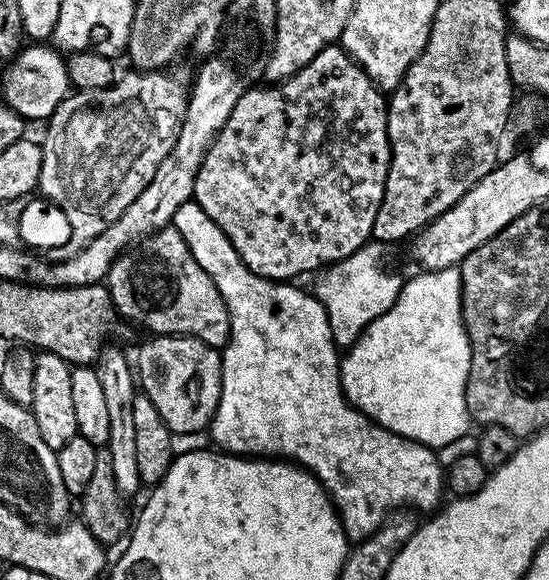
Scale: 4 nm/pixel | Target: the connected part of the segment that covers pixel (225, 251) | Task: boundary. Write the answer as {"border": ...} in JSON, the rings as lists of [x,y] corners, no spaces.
{"border":[[[194,199],[181,203],[181,207],[177,207],[173,227],[181,235],[181,239],[189,247],[189,251],[193,251],[193,259],[197,259],[197,263],[201,263],[203,270],[213,279],[217,291],[221,291],[221,295],[225,299],[225,307],[229,311],[229,319],[231,320],[231,338],[228,339],[226,345],[222,346],[221,349],[223,358],[221,399],[217,403],[217,411],[213,415],[209,426],[209,434],[211,433],[212,439],[219,444],[216,446],[231,455],[246,455],[256,459],[282,459],[312,473],[326,489],[328,497],[331,498],[331,504],[335,507],[335,512],[339,514],[339,520],[343,522],[343,530],[347,533],[347,540],[351,543],[358,543],[366,539],[366,537],[370,537],[372,533],[376,533],[379,530],[379,526],[386,521],[388,513],[398,510],[400,507],[410,507],[415,511],[431,508],[431,510],[434,510],[444,500],[442,497],[443,493],[445,494],[445,469],[442,464],[439,466],[440,454],[427,445],[411,441],[409,438],[402,437],[396,433],[390,433],[385,427],[378,425],[376,421],[370,421],[362,411],[356,409],[348,401],[343,393],[341,379],[339,378],[341,353],[331,334],[326,308],[322,302],[308,290],[307,294],[305,290],[298,289],[295,286],[298,284],[268,281],[267,278],[254,273],[241,259],[241,255],[237,255],[233,243],[229,243],[225,231],[221,231],[221,227],[217,227],[217,223],[213,223],[213,219],[209,219],[209,215],[205,215],[203,208]]]}

